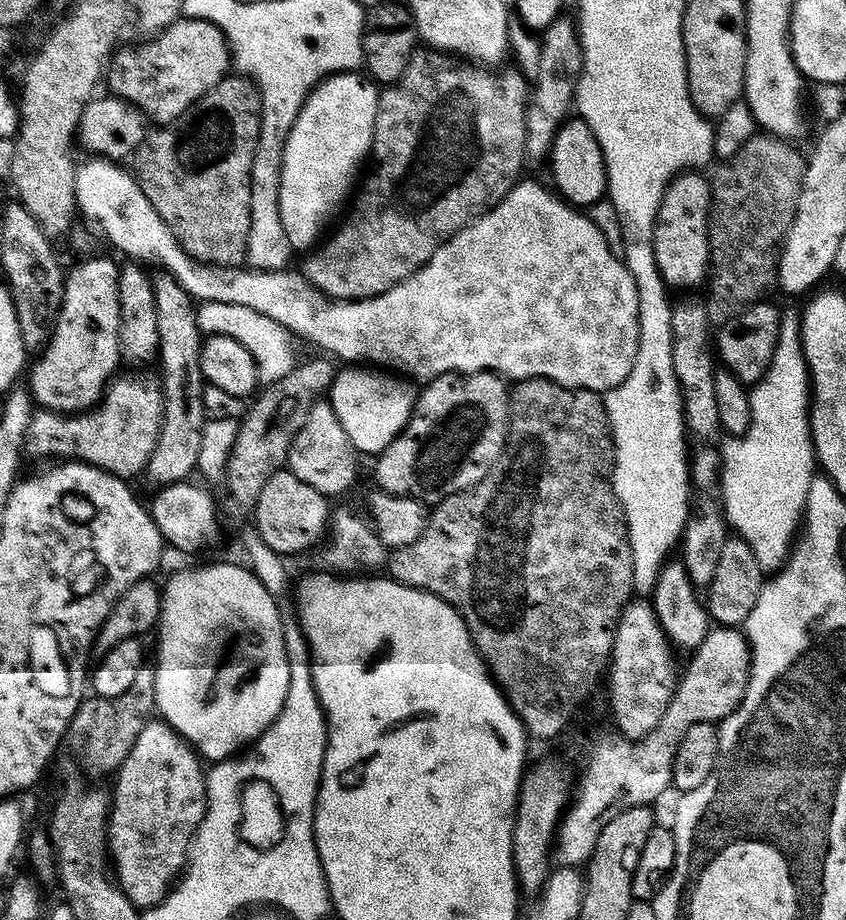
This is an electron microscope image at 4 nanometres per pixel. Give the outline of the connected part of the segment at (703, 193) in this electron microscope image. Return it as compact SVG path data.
M685 170L673 176L664 188L658 206L658 214L654 222L654 262L658 262L658 270L662 274L669 289L696 288L703 285L710 276L710 257L708 254L708 212L712 208L712 182L700 170Z

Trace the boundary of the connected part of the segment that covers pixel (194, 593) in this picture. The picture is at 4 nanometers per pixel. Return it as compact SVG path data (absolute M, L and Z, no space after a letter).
M243 563L240 564L208 564L205 568L188 568L185 572L176 572L162 588L160 602L160 645L156 648L156 712L165 724L169 724L177 734L184 737L189 745L205 761L219 762L235 757L241 750L247 749L278 718L282 706L286 702L286 690L290 690L290 662L286 658L284 645L284 621L277 597L271 596L262 586L262 582Z

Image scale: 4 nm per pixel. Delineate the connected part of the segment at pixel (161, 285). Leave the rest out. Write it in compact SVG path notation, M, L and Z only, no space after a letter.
M160 274L153 279L154 298L158 306L158 334L160 335L160 351L158 365L164 375L162 391L164 393L164 417L162 430L158 434L158 446L154 446L154 454L150 454L150 462L146 471L147 479L152 479L156 486L178 484L189 479L193 471L197 471L202 450L202 429L206 423L204 416L204 388L206 381L200 369L200 346L202 333L196 324L197 305L182 286L170 275Z

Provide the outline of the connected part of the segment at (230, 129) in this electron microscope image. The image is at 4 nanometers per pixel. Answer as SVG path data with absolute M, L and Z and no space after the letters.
M229 74L179 118L149 131L131 157L130 168L142 193L173 231L182 250L199 263L238 268L247 261L252 168L258 163L263 110L256 83L246 76Z

